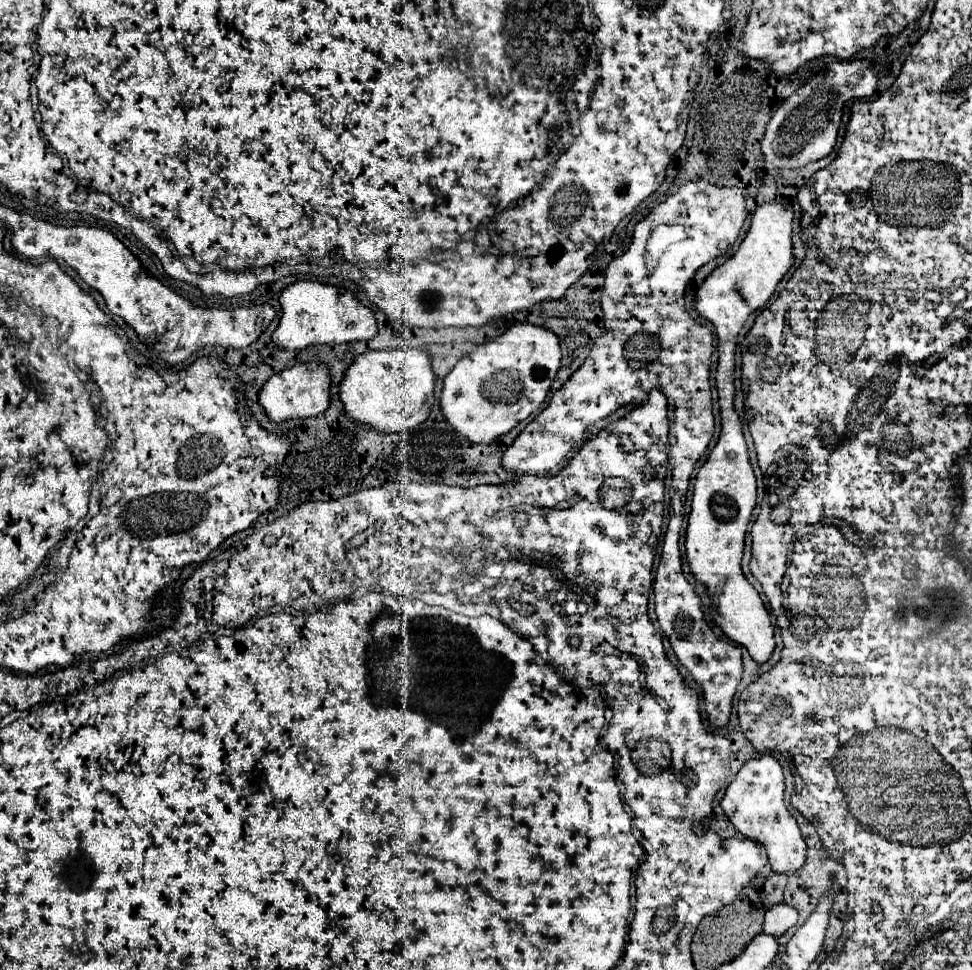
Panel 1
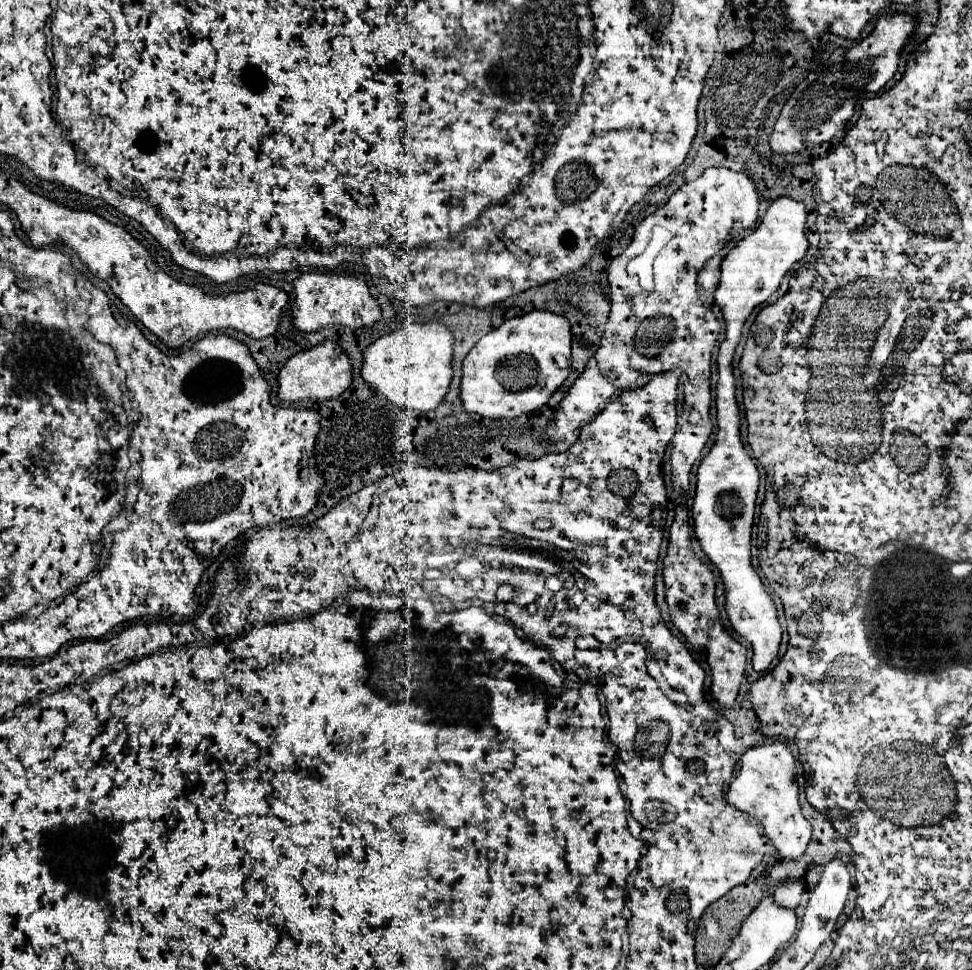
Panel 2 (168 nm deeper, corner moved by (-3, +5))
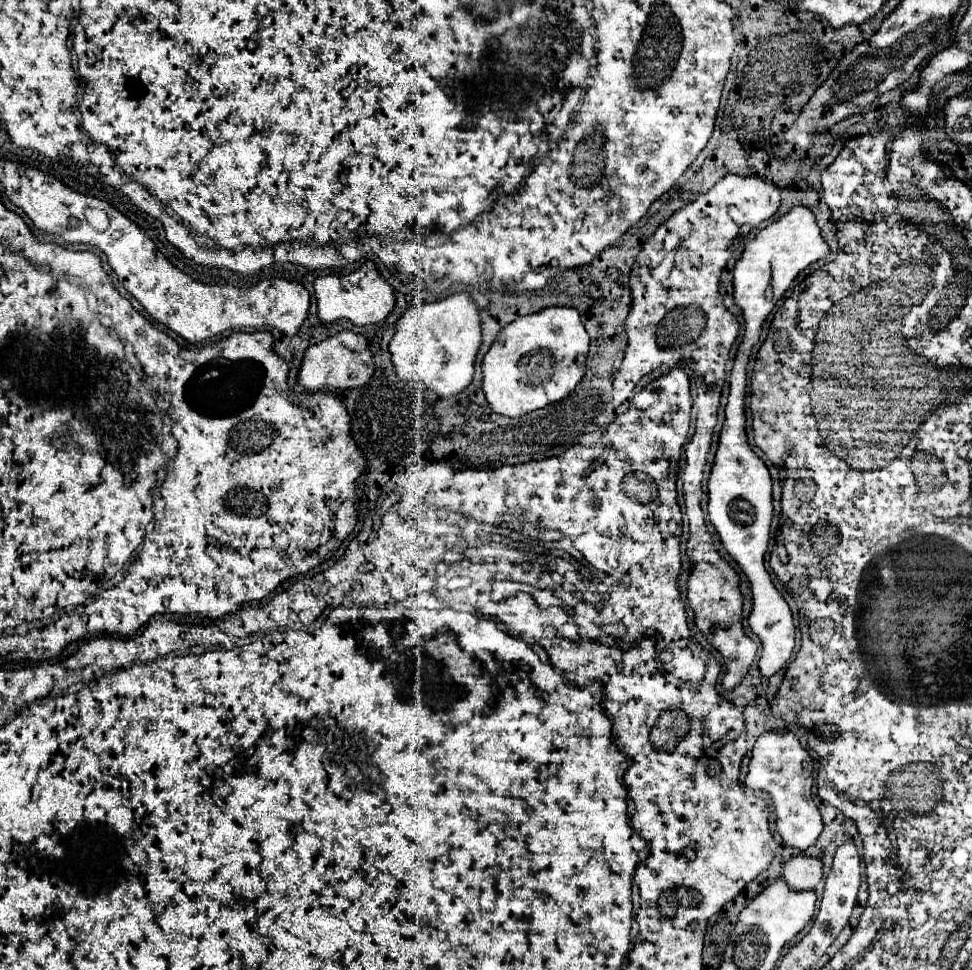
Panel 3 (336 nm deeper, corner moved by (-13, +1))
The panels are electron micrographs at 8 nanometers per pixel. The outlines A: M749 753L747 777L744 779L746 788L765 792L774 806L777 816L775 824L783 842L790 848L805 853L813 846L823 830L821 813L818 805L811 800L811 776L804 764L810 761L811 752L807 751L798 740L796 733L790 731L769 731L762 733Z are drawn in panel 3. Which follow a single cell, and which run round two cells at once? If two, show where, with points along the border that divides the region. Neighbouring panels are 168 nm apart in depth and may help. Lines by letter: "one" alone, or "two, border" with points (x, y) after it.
A: one

